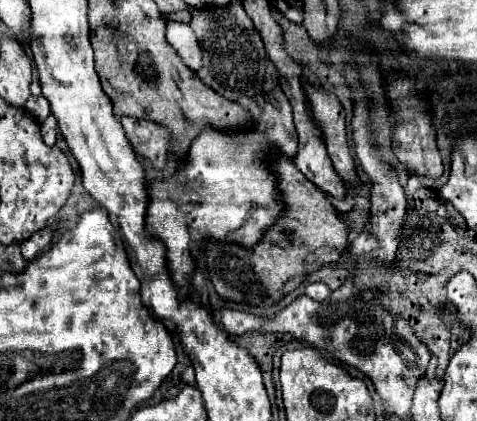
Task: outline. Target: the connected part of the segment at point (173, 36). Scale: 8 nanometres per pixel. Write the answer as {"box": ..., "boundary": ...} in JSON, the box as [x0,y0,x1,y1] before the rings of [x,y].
{"box":[166,22,202,72],"boundary":[[[168,22],[166,24],[166,42],[178,52],[178,56],[184,60],[184,64],[190,70],[196,72],[202,66],[202,50],[188,24]]]}

